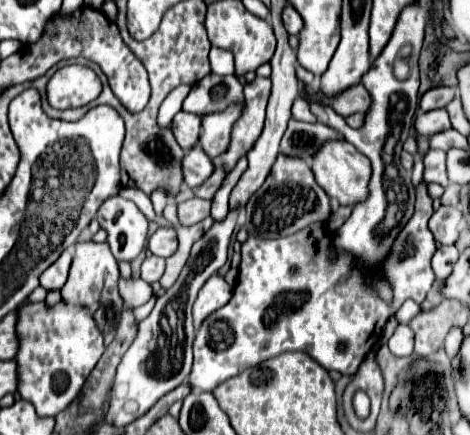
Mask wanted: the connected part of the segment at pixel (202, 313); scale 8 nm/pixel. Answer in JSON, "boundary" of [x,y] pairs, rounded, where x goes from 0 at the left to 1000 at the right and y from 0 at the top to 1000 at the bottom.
{"boundary":[[[453,632],[423,669],[423,683],[411,701],[411,747],[415,756],[428,752],[428,743],[462,710],[470,710],[474,701],[487,697],[491,687],[491,655],[470,637],[470,632]]]}

